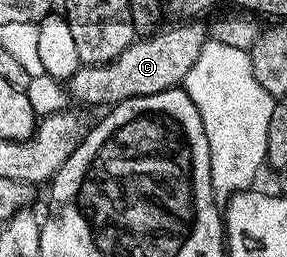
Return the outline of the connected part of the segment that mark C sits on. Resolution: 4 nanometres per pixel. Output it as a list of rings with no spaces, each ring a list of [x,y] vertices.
[[[183,21],[180,23],[183,23],[180,27],[171,27],[168,31],[159,29],[154,35],[136,38],[135,42],[129,45],[129,49],[125,49],[125,53],[121,53],[113,61],[81,65],[77,69],[77,73],[73,73],[73,77],[66,80],[65,90],[68,96],[74,102],[76,99],[77,102],[88,103],[91,107],[107,109],[126,99],[145,97],[153,93],[168,91],[171,87],[179,87],[184,77],[189,73],[189,69],[193,67],[193,61],[197,61],[201,49],[209,42],[208,28],[202,27],[199,21]]]

